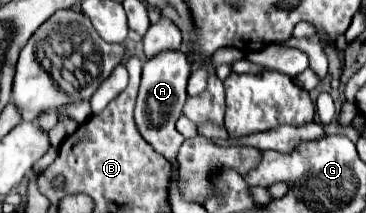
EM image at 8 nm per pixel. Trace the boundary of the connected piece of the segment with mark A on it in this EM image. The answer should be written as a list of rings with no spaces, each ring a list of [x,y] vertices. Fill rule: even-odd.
[[[164,51],[154,59],[148,59],[142,69],[142,83],[138,91],[138,101],[134,109],[134,119],[140,135],[168,161],[176,163],[176,153],[184,137],[176,131],[176,121],[182,115],[182,105],[188,97],[186,81],[192,73],[192,63],[182,51]]]

